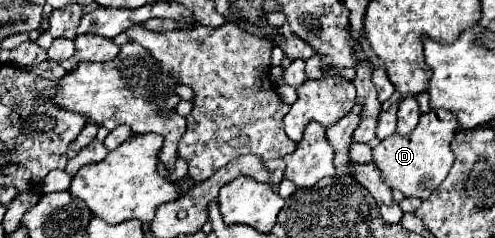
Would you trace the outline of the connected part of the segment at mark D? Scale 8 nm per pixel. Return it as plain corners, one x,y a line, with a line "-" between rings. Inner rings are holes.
430,110
428,114
420,116
418,126
406,134
392,134
386,140
382,140
372,150
372,162
380,170
384,184
388,184
392,190
400,190
404,196
414,196
426,200
438,184
448,174
454,154
450,150
450,142
456,134
458,120
448,110

